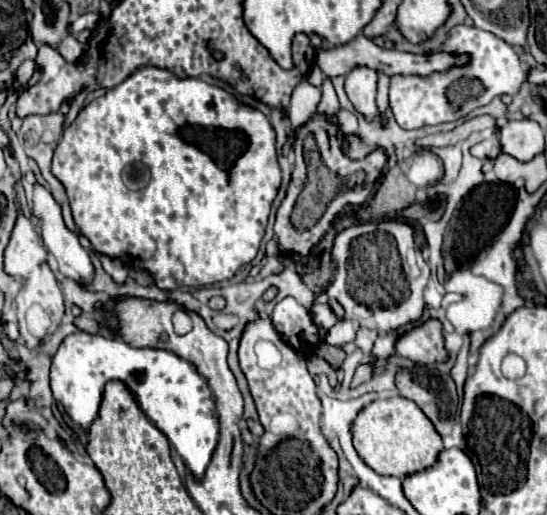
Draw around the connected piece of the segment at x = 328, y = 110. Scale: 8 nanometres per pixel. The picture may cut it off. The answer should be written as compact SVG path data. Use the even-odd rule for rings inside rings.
M325 79L325 83L323 83L321 91L323 91L323 97L321 97L319 105L317 105L317 113L327 115L327 117L333 117L333 115L335 115L335 113L337 113L341 107L339 107L337 95L335 95L333 85L331 85L331 81L329 81L329 79Z

